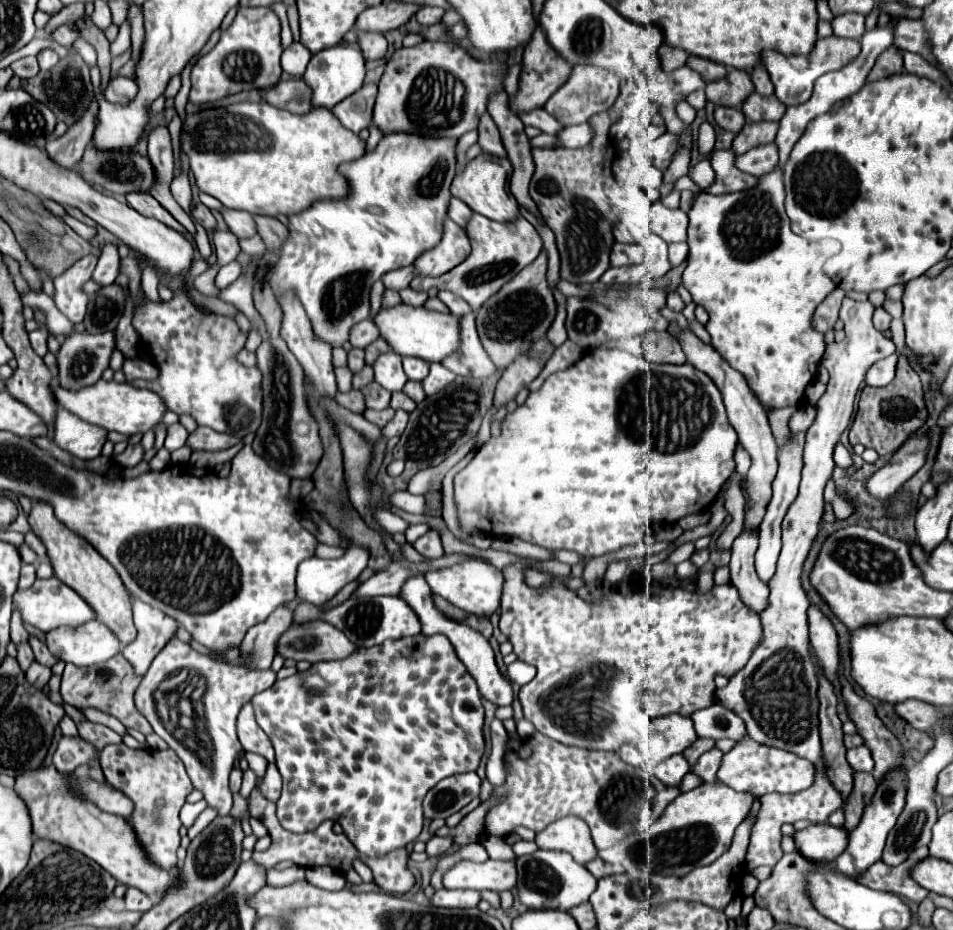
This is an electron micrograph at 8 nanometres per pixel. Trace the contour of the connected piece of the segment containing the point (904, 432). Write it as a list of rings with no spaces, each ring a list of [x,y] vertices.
[[[902,356],[900,366],[896,368],[896,378],[884,386],[884,388],[872,388],[864,386],[860,402],[858,402],[858,414],[854,418],[854,424],[850,428],[850,444],[862,444],[864,448],[874,448],[878,454],[894,452],[902,446],[902,442],[920,426],[926,424],[928,410],[924,404],[924,390],[918,372],[908,364],[908,360]]]

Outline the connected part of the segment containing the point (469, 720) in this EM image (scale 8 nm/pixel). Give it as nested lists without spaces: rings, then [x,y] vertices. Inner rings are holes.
[[[418,634],[414,638],[388,640],[380,646],[362,648],[344,660],[316,662],[306,672],[296,672],[294,676],[278,680],[268,690],[256,694],[252,698],[252,704],[256,712],[256,722],[272,740],[272,746],[276,750],[276,766],[284,780],[282,794],[276,802],[280,824],[290,832],[310,832],[316,826],[320,826],[324,820],[334,820],[344,828],[344,834],[356,846],[356,850],[370,858],[380,858],[384,854],[390,854],[392,850],[404,848],[408,842],[414,842],[422,832],[422,822],[424,822],[422,800],[426,792],[432,786],[436,786],[442,778],[448,778],[460,772],[474,772],[484,754],[484,736],[482,736],[484,706],[482,706],[480,692],[476,690],[474,678],[468,674],[468,670],[464,670],[464,664],[458,660],[454,646],[448,642],[446,636],[440,636],[440,634],[430,638],[426,638],[424,634]]]

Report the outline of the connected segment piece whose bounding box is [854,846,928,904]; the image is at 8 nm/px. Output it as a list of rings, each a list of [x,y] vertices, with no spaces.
[[[926,846],[914,850],[910,858],[898,866],[886,866],[884,862],[876,862],[864,874],[860,874],[860,878],[854,880],[872,890],[892,892],[918,904],[928,896],[928,892],[912,880],[912,866],[916,866],[916,862],[922,862],[924,858],[928,858]]]

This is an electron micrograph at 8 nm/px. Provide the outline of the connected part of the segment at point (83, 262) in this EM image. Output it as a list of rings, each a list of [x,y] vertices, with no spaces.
[[[88,254],[74,262],[64,274],[54,278],[54,304],[56,308],[68,316],[72,322],[82,322],[88,306],[88,294],[84,292],[84,284],[92,278],[98,256]]]

